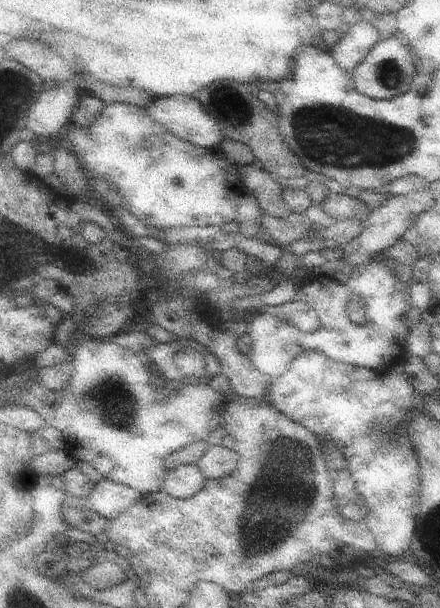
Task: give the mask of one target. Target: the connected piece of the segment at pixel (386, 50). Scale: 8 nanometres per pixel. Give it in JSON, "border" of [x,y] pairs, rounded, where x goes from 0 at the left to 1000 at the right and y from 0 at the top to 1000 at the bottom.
{"border":[[[891,61],[891,64],[866,66],[827,94],[823,104],[805,113],[800,130],[807,146],[823,156],[855,164],[882,164],[923,153],[932,146],[941,123],[945,123],[945,107],[936,104],[927,81],[900,61]]]}

